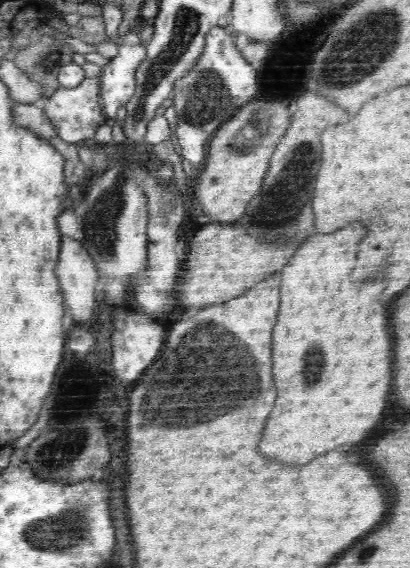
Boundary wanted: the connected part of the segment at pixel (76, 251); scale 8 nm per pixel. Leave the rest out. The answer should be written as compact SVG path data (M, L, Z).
M64 235L62 240L62 250L60 250L60 260L56 266L56 274L60 280L60 288L62 294L66 298L66 306L68 306L68 316L70 320L88 320L94 314L94 304L98 299L98 292L94 290L97 285L99 272L96 272L96 265L89 252L82 246L81 242L72 240L72 237Z

